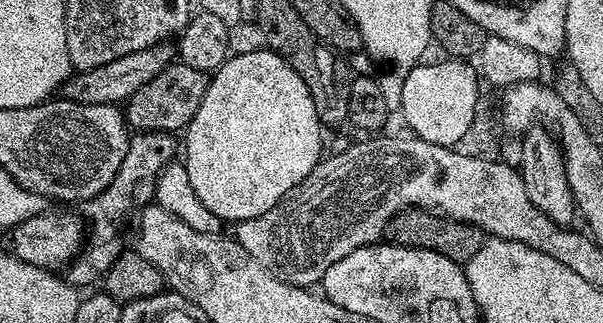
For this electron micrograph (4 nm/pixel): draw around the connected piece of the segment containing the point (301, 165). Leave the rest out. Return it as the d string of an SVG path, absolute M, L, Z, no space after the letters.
M270 48L262 49L232 53L222 68L210 75L205 100L201 100L197 116L193 116L185 131L189 184L193 184L193 192L197 192L201 204L205 204L216 219L223 221L224 218L228 224L269 212L269 208L276 206L293 187L305 180L305 176L309 176L309 172L313 172L324 153L324 131L313 96L309 88L305 88L305 80L293 72L280 54Z

